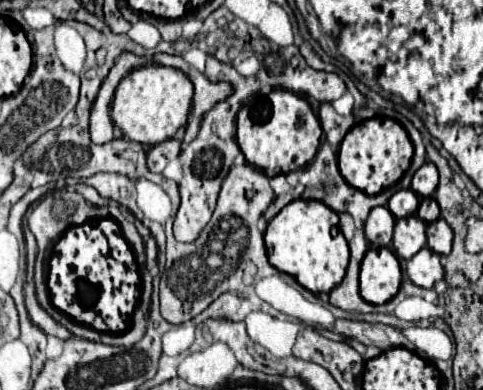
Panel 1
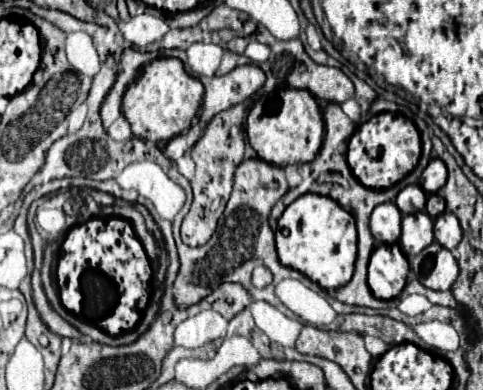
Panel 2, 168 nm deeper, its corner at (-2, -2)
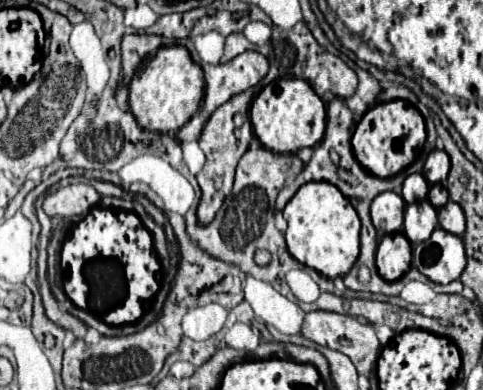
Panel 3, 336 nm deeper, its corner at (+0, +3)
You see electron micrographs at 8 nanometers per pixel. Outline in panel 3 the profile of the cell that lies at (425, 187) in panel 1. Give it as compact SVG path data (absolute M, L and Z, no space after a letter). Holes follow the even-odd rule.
M432 151L424 165L424 177L430 185L442 183L450 171L450 157L444 151Z

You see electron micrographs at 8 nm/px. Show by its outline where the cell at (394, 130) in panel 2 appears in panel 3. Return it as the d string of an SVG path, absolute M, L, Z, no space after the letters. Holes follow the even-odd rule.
M388 101L372 107L352 133L352 151L356 161L376 177L394 177L406 169L422 151L426 141L426 127L420 111L406 101Z

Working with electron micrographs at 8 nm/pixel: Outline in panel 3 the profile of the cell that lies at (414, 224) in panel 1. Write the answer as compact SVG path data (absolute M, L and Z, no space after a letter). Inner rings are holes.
M426 199L416 205L408 205L404 211L404 235L410 243L426 241L436 229L436 223L436 209L432 209Z

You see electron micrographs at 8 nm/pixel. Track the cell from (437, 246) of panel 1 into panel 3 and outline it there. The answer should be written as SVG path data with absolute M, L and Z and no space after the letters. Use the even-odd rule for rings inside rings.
M448 201L448 205L444 205L444 209L438 209L438 223L440 223L440 229L444 229L452 235L462 235L466 229L462 207L456 205L454 201Z

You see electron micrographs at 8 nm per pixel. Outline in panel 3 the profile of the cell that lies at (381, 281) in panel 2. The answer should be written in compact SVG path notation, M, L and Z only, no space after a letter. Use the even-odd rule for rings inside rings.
M402 233L384 237L378 245L376 267L384 281L398 281L410 269L410 241Z

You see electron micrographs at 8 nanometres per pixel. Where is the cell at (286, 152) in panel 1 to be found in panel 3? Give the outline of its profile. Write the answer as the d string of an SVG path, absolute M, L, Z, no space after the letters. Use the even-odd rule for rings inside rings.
M276 79L252 101L250 119L254 135L266 149L274 153L296 153L298 149L312 147L322 139L326 127L326 107L308 81Z

